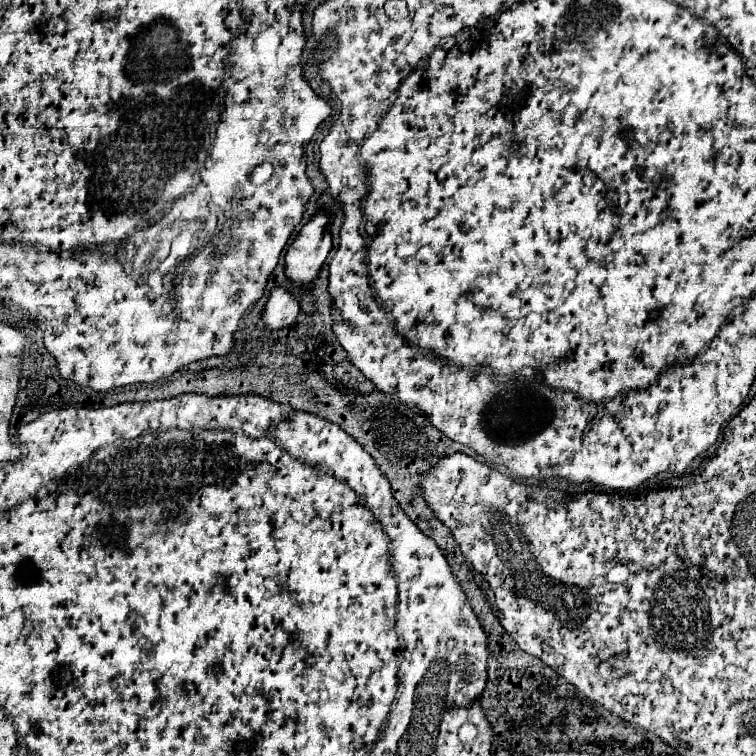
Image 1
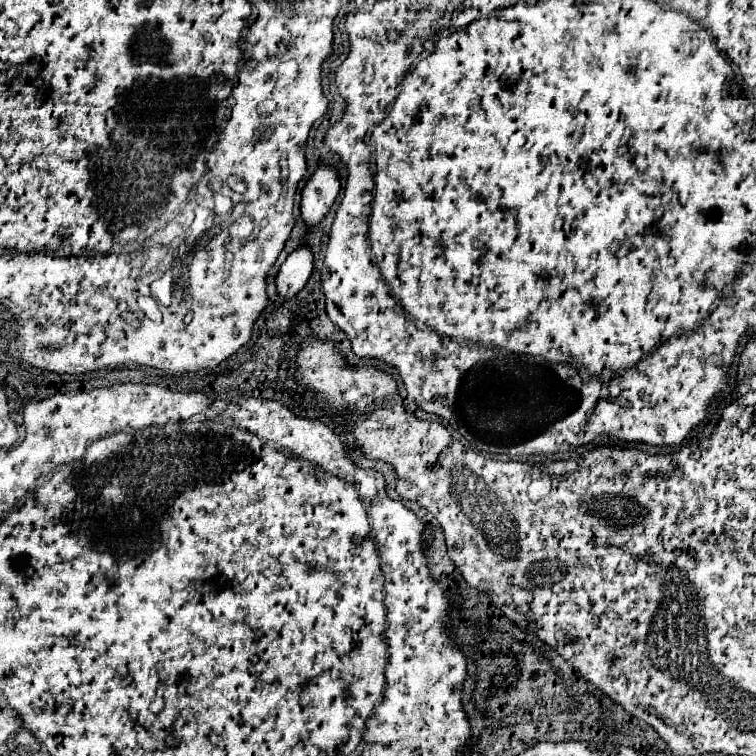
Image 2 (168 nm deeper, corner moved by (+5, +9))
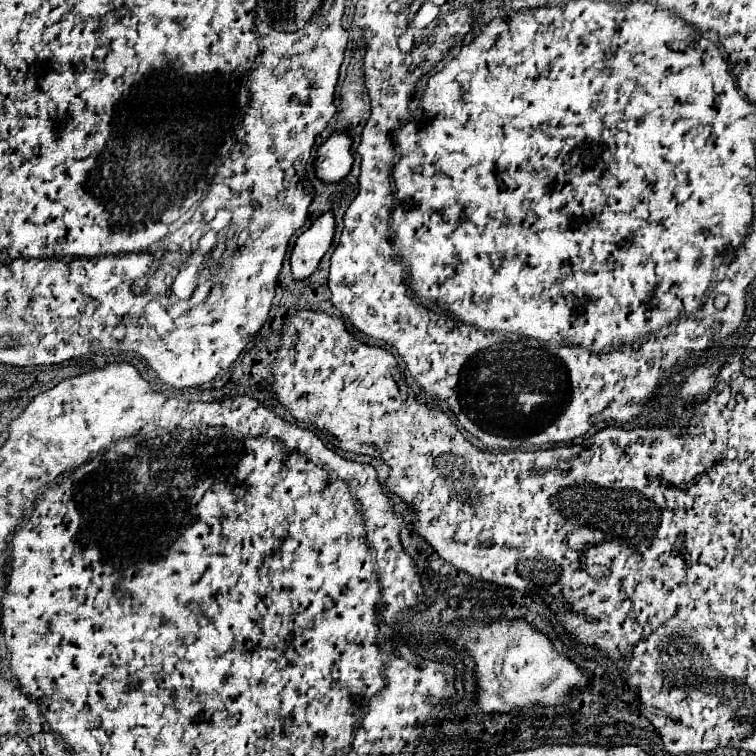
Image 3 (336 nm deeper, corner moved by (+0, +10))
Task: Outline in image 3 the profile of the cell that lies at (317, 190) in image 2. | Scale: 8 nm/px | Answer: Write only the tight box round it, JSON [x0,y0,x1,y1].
[316,130,352,182]

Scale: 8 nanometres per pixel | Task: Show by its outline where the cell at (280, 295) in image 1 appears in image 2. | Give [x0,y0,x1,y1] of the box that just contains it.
[275,247,313,301]

